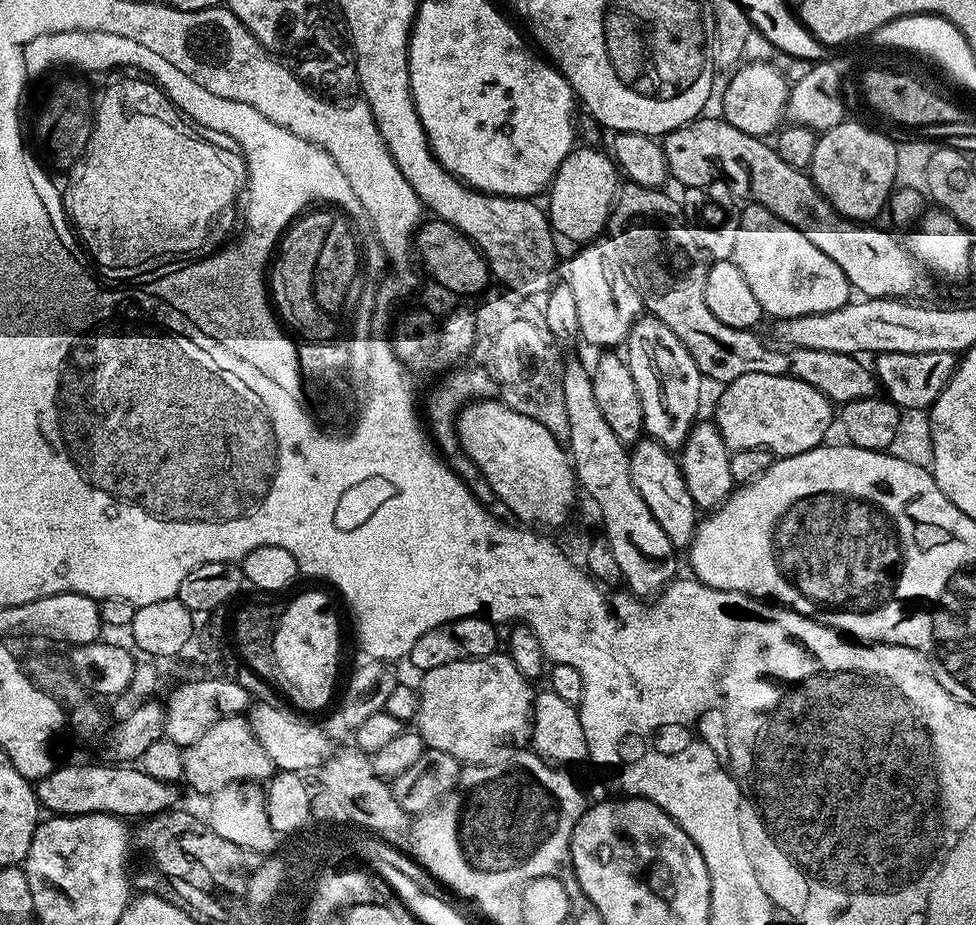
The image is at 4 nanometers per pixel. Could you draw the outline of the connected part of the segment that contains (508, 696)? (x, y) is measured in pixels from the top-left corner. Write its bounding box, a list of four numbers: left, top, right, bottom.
[414,651,533,765]

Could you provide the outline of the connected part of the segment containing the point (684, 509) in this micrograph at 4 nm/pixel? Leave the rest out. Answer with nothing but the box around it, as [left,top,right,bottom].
[628,438,698,549]

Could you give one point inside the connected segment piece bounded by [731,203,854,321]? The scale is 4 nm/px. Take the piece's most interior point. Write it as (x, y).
(790, 277)

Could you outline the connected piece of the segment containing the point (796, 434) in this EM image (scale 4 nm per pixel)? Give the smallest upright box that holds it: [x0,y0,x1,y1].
[714,374,834,457]

